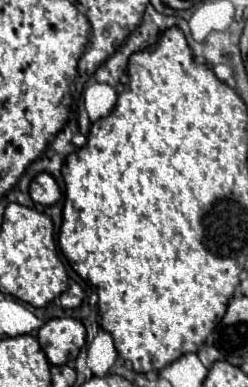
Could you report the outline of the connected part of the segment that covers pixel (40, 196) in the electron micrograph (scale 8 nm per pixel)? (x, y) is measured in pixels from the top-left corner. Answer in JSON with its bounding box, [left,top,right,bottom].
[29,172,61,206]

